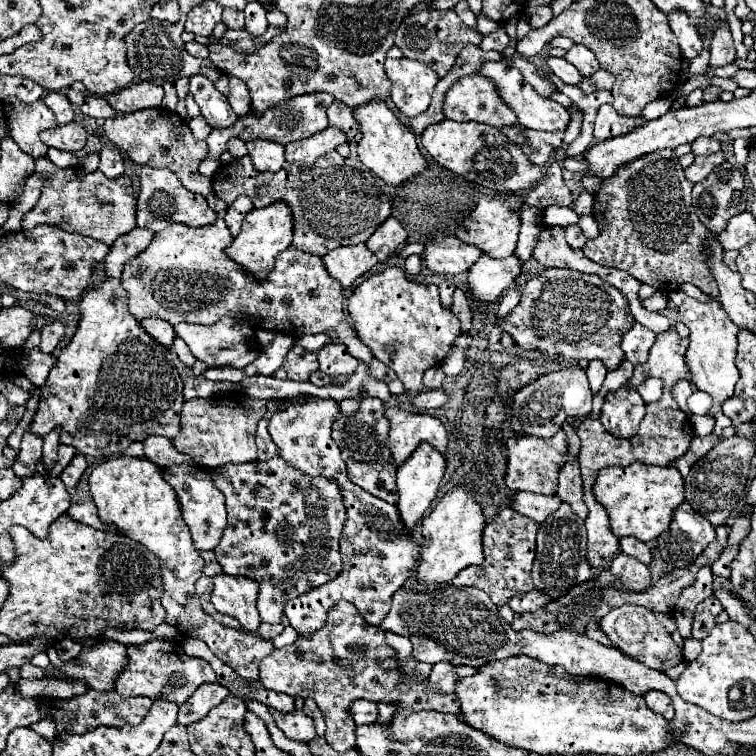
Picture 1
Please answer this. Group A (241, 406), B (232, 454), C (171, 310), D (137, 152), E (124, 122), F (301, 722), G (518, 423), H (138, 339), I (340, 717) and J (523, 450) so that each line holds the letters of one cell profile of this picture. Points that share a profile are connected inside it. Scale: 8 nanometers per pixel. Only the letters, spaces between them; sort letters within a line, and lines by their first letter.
A B
C
D E
F
G
H
I
J

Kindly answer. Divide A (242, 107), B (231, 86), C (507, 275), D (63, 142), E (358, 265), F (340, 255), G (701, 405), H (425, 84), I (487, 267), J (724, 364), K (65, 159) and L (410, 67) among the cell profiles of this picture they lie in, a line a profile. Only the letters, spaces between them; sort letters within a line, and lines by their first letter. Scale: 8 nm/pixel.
A B
C I
D
E F
G
H L
J
K

